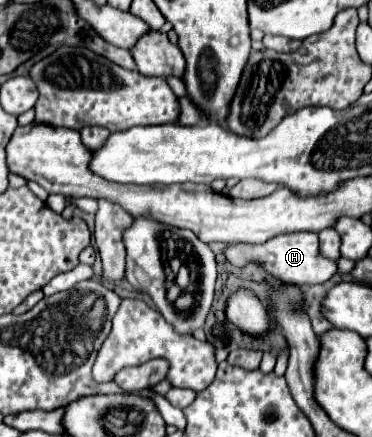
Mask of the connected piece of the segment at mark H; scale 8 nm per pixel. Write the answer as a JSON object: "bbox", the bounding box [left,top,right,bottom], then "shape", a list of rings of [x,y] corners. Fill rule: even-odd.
{"bbox":[226,233,338,285],"shape":[[[290,233],[290,235],[280,235],[272,237],[270,241],[262,245],[246,245],[246,243],[236,243],[226,249],[228,261],[232,261],[236,267],[242,267],[244,263],[258,261],[262,269],[280,279],[282,283],[294,283],[294,285],[314,285],[314,283],[326,283],[336,271],[338,265],[336,261],[324,257],[320,253],[320,243],[316,233]]]}

